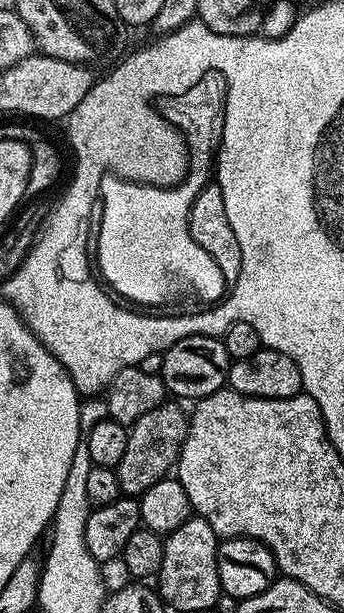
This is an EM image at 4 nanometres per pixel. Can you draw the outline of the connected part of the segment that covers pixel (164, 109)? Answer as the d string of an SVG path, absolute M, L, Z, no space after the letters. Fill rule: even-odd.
M206 68L198 75L201 79L205 79L205 83L197 83L197 91L193 91L193 95L189 95L189 91L185 91L185 95L181 95L181 88L177 87L177 95L165 95L165 99L169 99L169 103L149 103L147 108L153 111L154 115L158 115L161 123L169 123L169 127L177 127L177 131L181 131L181 127L185 127L185 131L181 131L181 143L185 143L185 139L193 139L193 155L181 155L181 180L176 185L181 190L181 207L177 207L177 211L181 211L181 215L173 215L173 203L169 203L169 199L173 199L173 187L154 187L151 183L140 182L133 173L121 172L113 166L103 168L99 192L99 222L95 227L95 267L101 270L100 278L113 291L117 290L116 294L122 300L130 299L130 301L125 301L133 305L141 305L137 303L169 303L180 293L181 287L177 282L180 281L181 275L175 268L145 267L148 265L149 259L161 259L164 255L169 259L177 259L180 255L185 255L185 267L189 270L189 283L193 286L194 293L205 302L202 304L212 305L218 302L227 291L223 273L219 271L219 267L212 257L196 244L195 238L189 232L190 210L196 197L208 184L202 179L202 176L210 174L213 167L213 144L211 145L211 141L207 137L207 129L217 131L221 128L225 88L224 70L220 68Z

